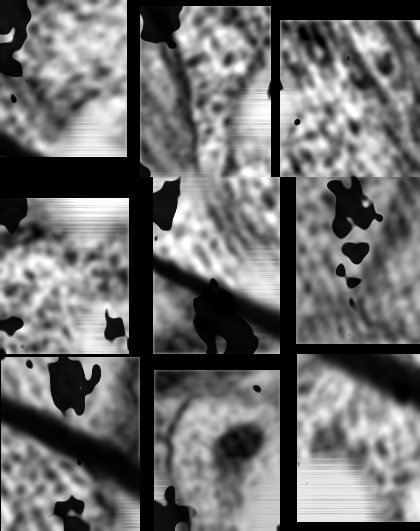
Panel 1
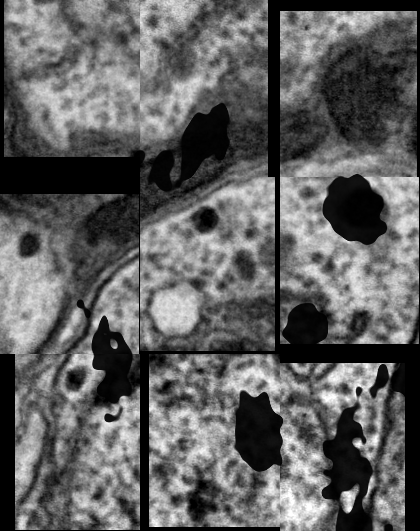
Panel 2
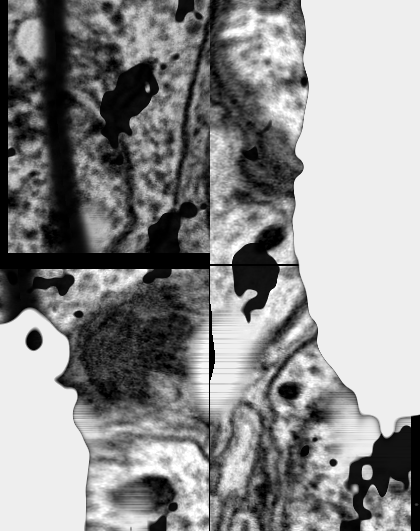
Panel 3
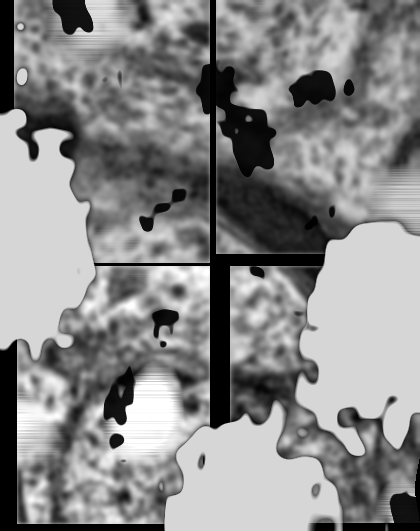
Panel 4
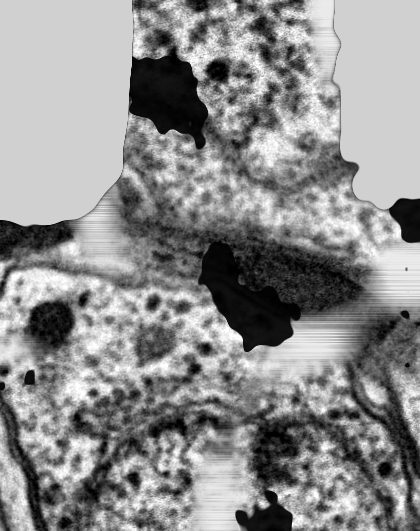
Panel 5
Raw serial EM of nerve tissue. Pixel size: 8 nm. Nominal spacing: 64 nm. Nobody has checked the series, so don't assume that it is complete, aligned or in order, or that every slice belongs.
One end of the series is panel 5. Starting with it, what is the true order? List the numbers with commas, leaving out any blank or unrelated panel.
5, 4, 1, 2, 3

